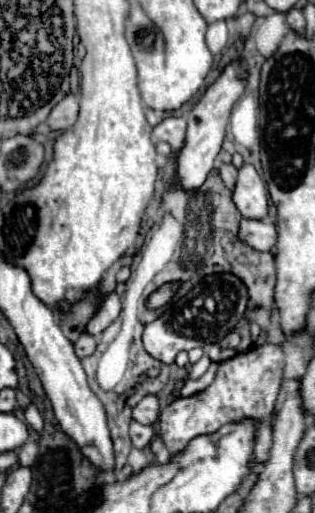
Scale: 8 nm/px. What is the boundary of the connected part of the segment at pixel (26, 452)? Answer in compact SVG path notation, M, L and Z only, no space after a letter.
M37 442L23 444L23 448L19 448L19 464L21 466L33 466L33 462L37 458L37 450L39 450Z

